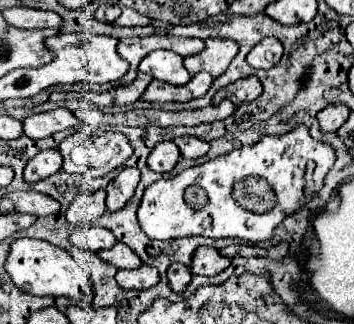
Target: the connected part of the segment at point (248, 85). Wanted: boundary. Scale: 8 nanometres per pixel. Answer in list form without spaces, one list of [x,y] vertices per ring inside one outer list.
[[[248,76],[248,78],[242,78],[242,80],[236,80],[236,82],[228,84],[226,88],[220,88],[216,92],[216,96],[214,96],[214,104],[228,98],[238,108],[238,106],[242,106],[246,102],[256,100],[260,94],[262,94],[260,80],[256,76]]]

